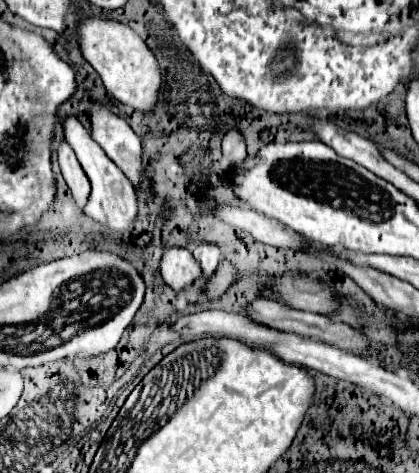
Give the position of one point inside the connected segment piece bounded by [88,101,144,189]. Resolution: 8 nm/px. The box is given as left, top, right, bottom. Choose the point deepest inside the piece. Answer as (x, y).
(110, 131)

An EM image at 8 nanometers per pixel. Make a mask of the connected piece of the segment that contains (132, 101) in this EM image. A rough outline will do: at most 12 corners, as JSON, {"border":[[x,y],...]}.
{"border":[[82,19],[82,55],[120,103],[152,111],[160,67],[128,25]]}

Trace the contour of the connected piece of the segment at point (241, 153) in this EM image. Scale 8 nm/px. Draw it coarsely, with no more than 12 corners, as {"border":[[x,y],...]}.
{"border":[[230,129],[222,153],[234,167],[246,159],[244,135]]}

